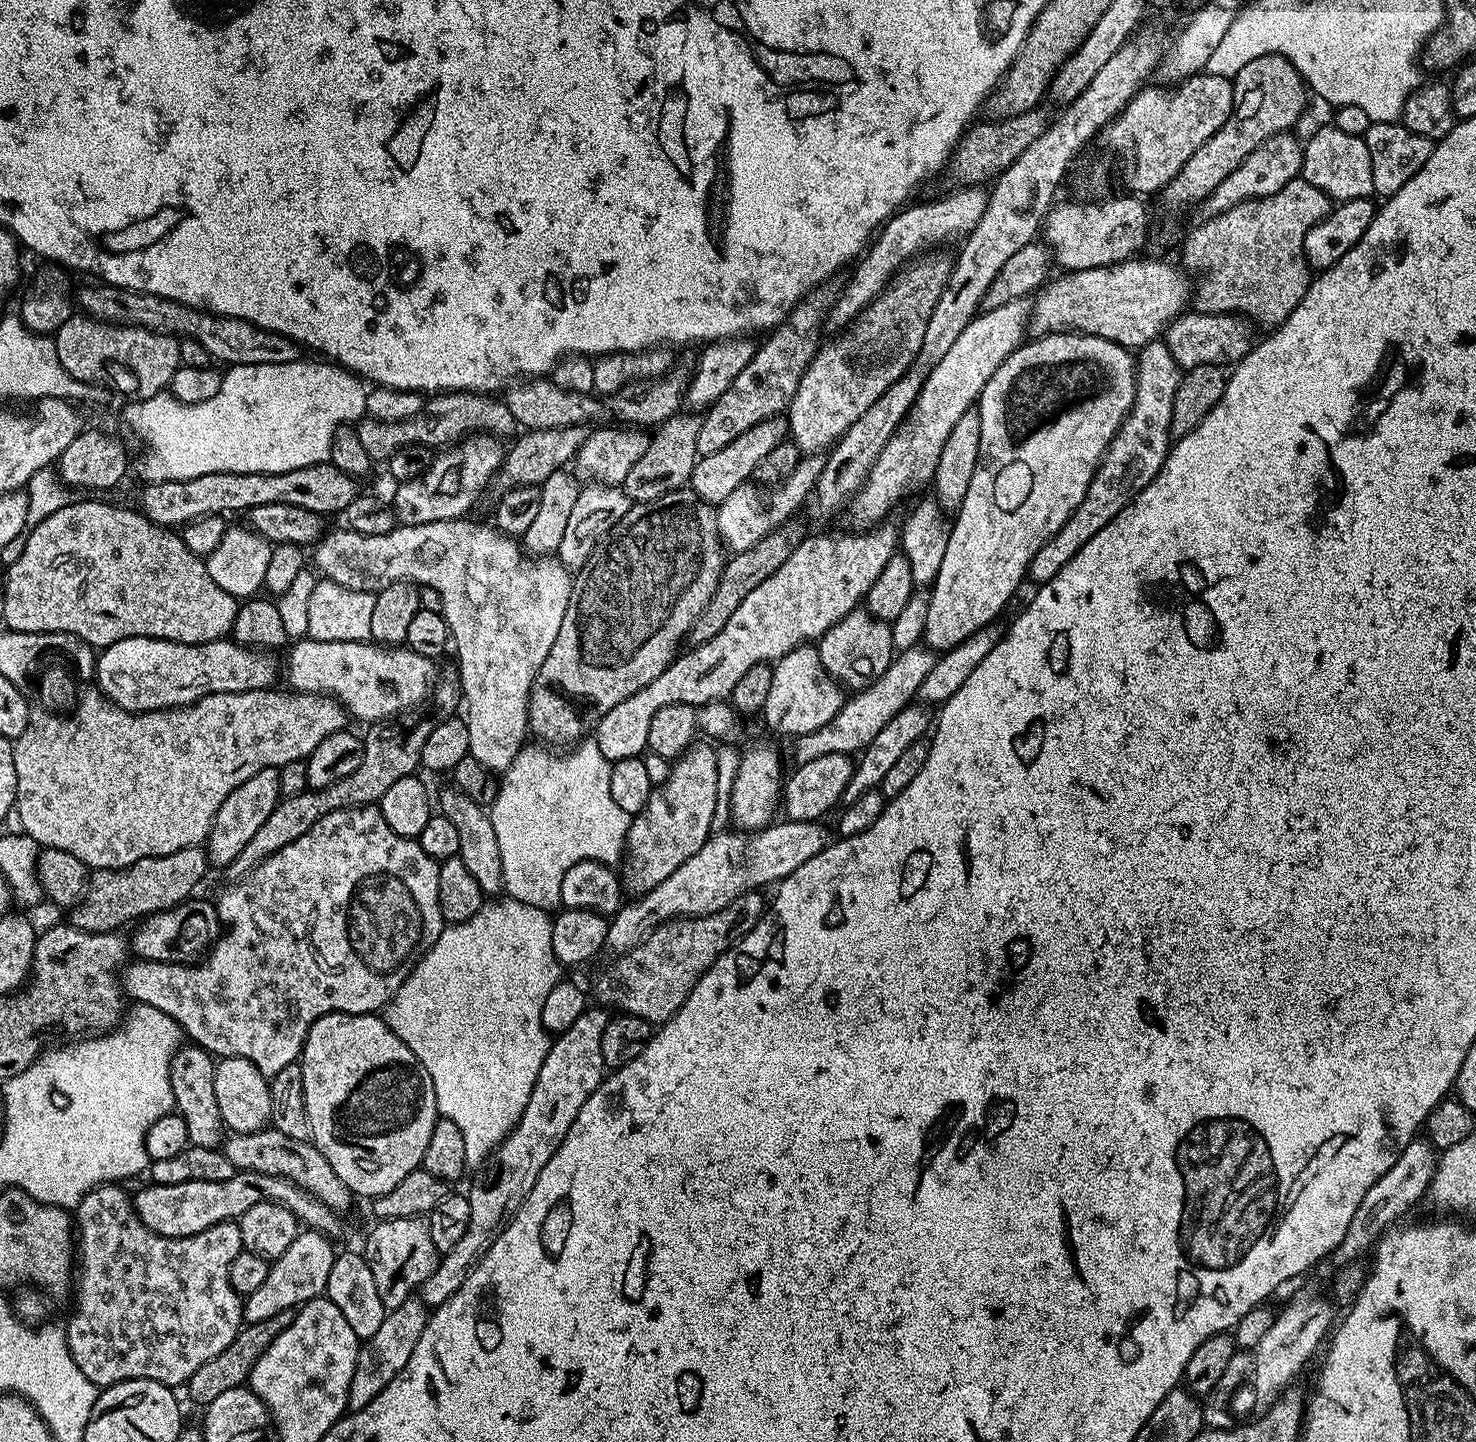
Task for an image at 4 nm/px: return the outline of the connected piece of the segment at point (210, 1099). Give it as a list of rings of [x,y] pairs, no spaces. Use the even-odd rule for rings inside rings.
[[[199,1046],[177,1048],[170,1062],[172,1102],[175,1111],[186,1122],[188,1143],[193,1148],[220,1148],[226,1136],[222,1113],[218,1111],[218,1098],[214,1094],[215,1069],[212,1053]]]

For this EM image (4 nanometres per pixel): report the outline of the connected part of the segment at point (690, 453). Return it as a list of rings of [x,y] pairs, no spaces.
[[[696,414],[671,416],[666,423],[659,425],[649,439],[647,450],[634,464],[623,482],[623,489],[631,501],[644,503],[685,487],[692,478],[693,468],[699,457],[697,450],[698,430],[701,429],[701,417]]]

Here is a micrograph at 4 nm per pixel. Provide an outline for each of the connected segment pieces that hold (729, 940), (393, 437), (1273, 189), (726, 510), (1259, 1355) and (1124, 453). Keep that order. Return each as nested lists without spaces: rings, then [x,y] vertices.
[[[760,890],[747,892],[714,914],[667,920],[639,946],[613,959],[616,961],[596,980],[595,1003],[620,1014],[646,1018],[653,1026],[665,1024],[684,1005],[690,990],[694,990],[708,967],[731,944],[754,930],[766,911],[764,894]]]
[[[442,392],[433,395],[424,405],[423,414],[402,422],[378,422],[364,418],[355,425],[358,442],[370,454],[373,462],[387,462],[398,450],[411,444],[424,444],[433,450],[460,443],[466,436],[487,434],[497,438],[511,437],[518,425],[507,403],[492,394],[479,392]]]
[[[1280,132],[1274,138],[1258,146],[1257,150],[1251,151],[1232,174],[1222,178],[1218,186],[1212,191],[1206,201],[1209,213],[1215,214],[1230,210],[1230,206],[1248,200],[1256,200],[1258,197],[1266,197],[1277,193],[1289,181],[1297,179],[1303,171],[1304,149],[1303,143],[1290,132]]]
[[[820,454],[801,455],[794,470],[775,487],[749,482],[730,493],[716,508],[716,521],[725,549],[733,553],[750,550],[754,542],[766,538],[766,534],[770,534],[779,524],[793,519],[797,515],[796,511],[805,507],[812,487],[818,482],[818,474],[822,474],[824,461],[825,457]]]
[[[1324,1296],[1294,1297],[1284,1309],[1276,1312],[1274,1326],[1270,1326],[1270,1330],[1266,1330],[1266,1334],[1262,1337],[1262,1342],[1258,1342],[1258,1346],[1251,1349],[1250,1388],[1256,1391],[1256,1400],[1260,1406],[1274,1403],[1276,1397],[1295,1381],[1292,1379],[1303,1370],[1304,1363],[1315,1354],[1316,1347],[1320,1343],[1321,1345],[1325,1343],[1334,1324],[1334,1319],[1332,1320],[1333,1301],[1328,1296],[1327,1298]]]
[[[1163,339],[1151,340],[1147,346],[1139,349],[1136,356],[1136,397],[1128,417],[1114,434],[1110,446],[1104,452],[1102,462],[1090,482],[1090,490],[1086,490],[1086,498],[1070,514],[1066,526],[1050,538],[1034,554],[1028,567],[1028,576],[1033,585],[1039,586],[1050,582],[1102,526],[1106,526],[1119,512],[1133,500],[1139,492],[1150,483],[1162,470],[1168,457],[1168,450],[1173,443],[1172,415],[1174,414],[1174,398],[1178,394],[1178,386],[1182,377],[1182,369],[1174,360],[1174,354],[1168,349]]]

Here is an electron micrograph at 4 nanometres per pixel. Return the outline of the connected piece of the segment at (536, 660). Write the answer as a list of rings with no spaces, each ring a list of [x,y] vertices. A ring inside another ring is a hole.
[[[472,518],[447,520],[446,522],[426,522],[425,524],[400,524],[391,528],[386,534],[370,534],[369,536],[358,534],[341,526],[337,532],[325,531],[324,535],[316,541],[314,545],[316,553],[313,556],[311,553],[310,560],[311,563],[312,560],[316,563],[316,566],[314,565],[315,571],[323,579],[332,580],[339,586],[344,586],[347,590],[378,593],[394,582],[407,580],[420,588],[433,588],[438,592],[442,598],[444,621],[448,623],[448,635],[454,645],[454,652],[456,648],[456,660],[460,663],[458,679],[462,700],[466,708],[468,704],[468,716],[466,715],[466,723],[470,730],[470,750],[468,754],[473,756],[489,772],[499,774],[499,772],[506,771],[515,762],[516,755],[522,752],[525,747],[526,739],[524,740],[524,735],[527,737],[530,732],[528,727],[528,695],[532,689],[532,684],[536,681],[537,674],[542,670],[542,662],[546,662],[546,658],[550,654],[550,646],[554,646],[554,638],[558,638],[558,629],[562,627],[562,617],[566,614],[568,603],[574,591],[574,576],[569,569],[560,563],[559,559],[529,558],[513,537],[504,535],[499,528],[491,523],[488,524],[475,524]]]

